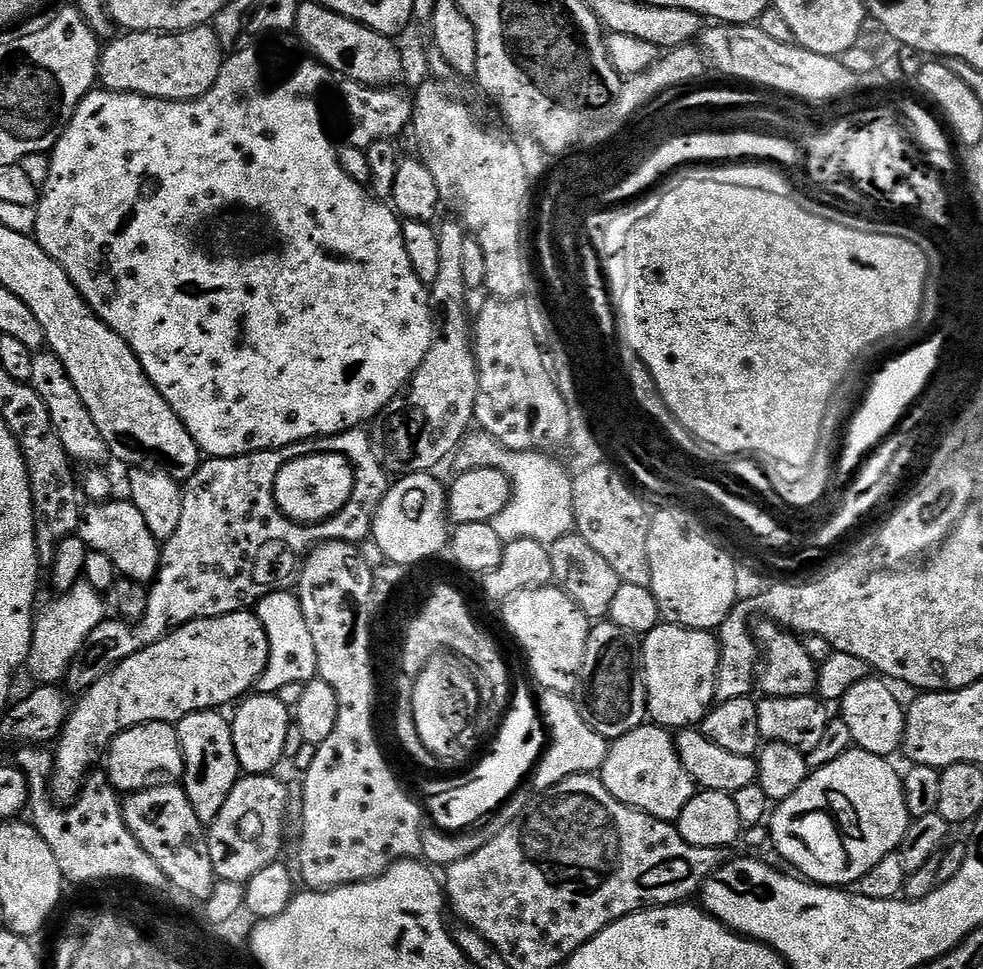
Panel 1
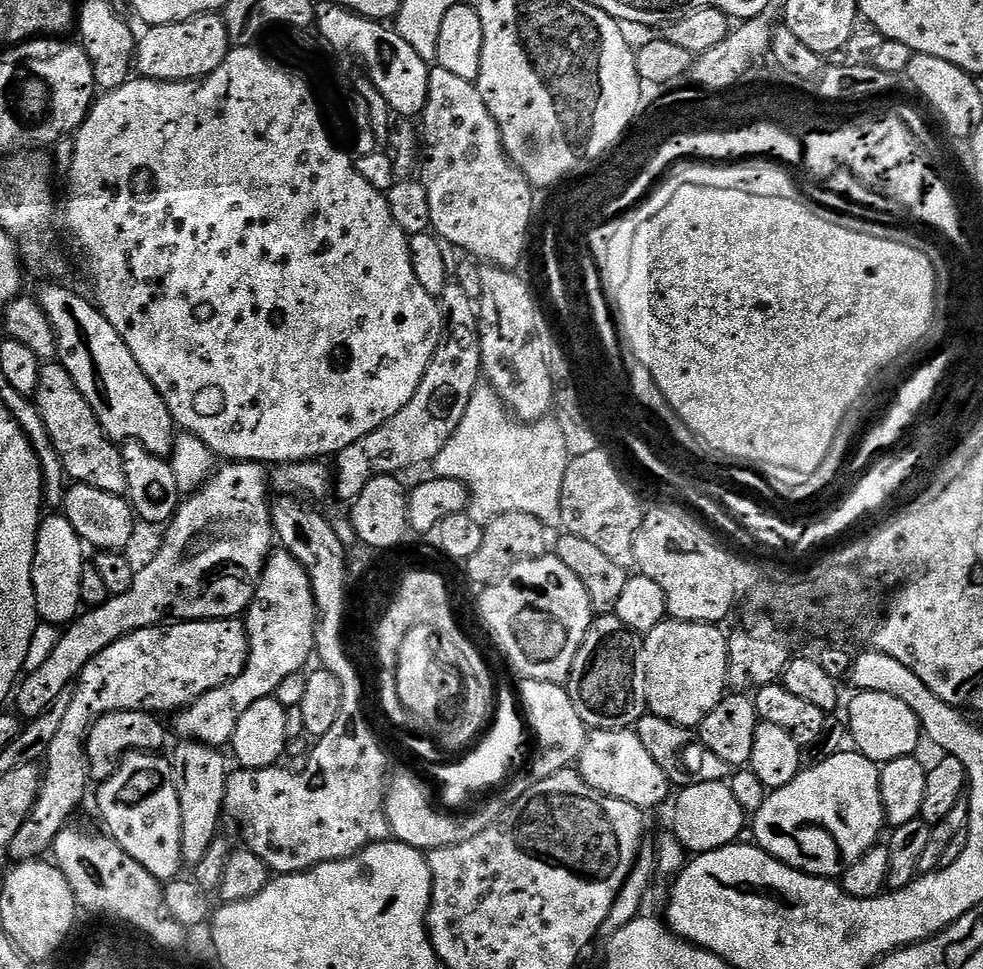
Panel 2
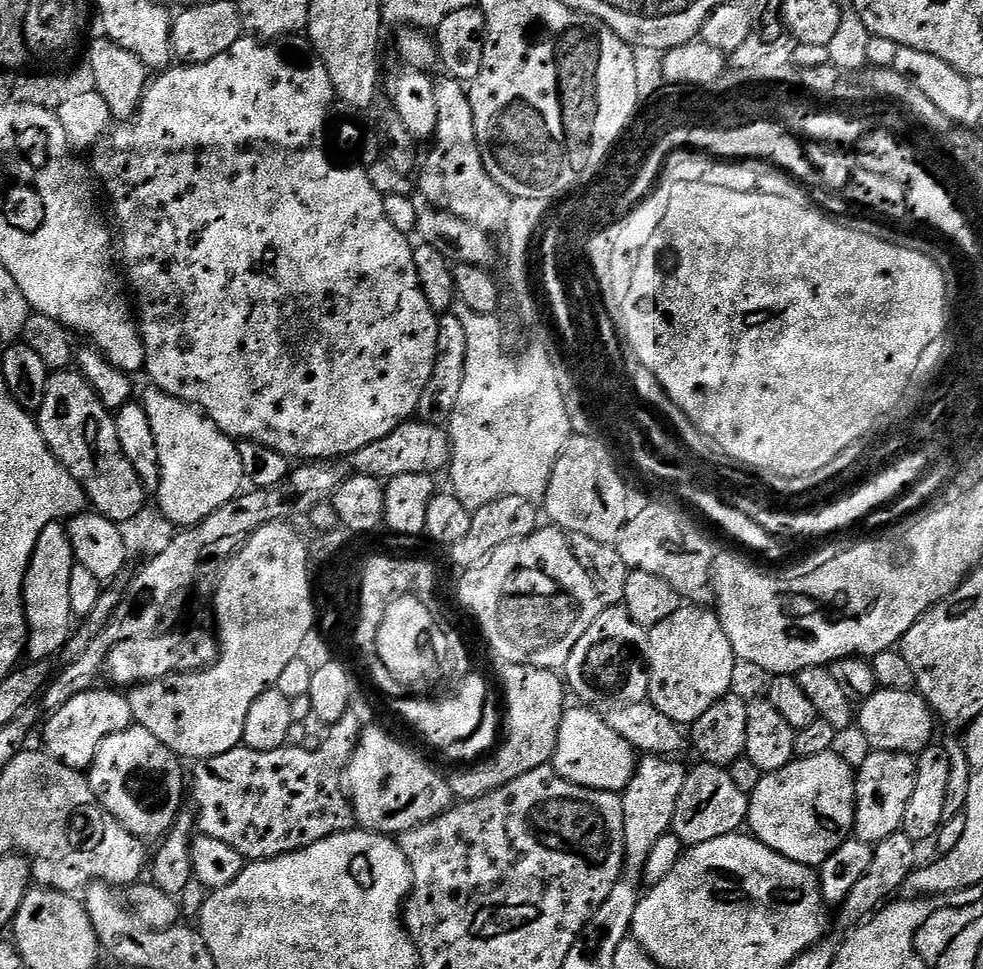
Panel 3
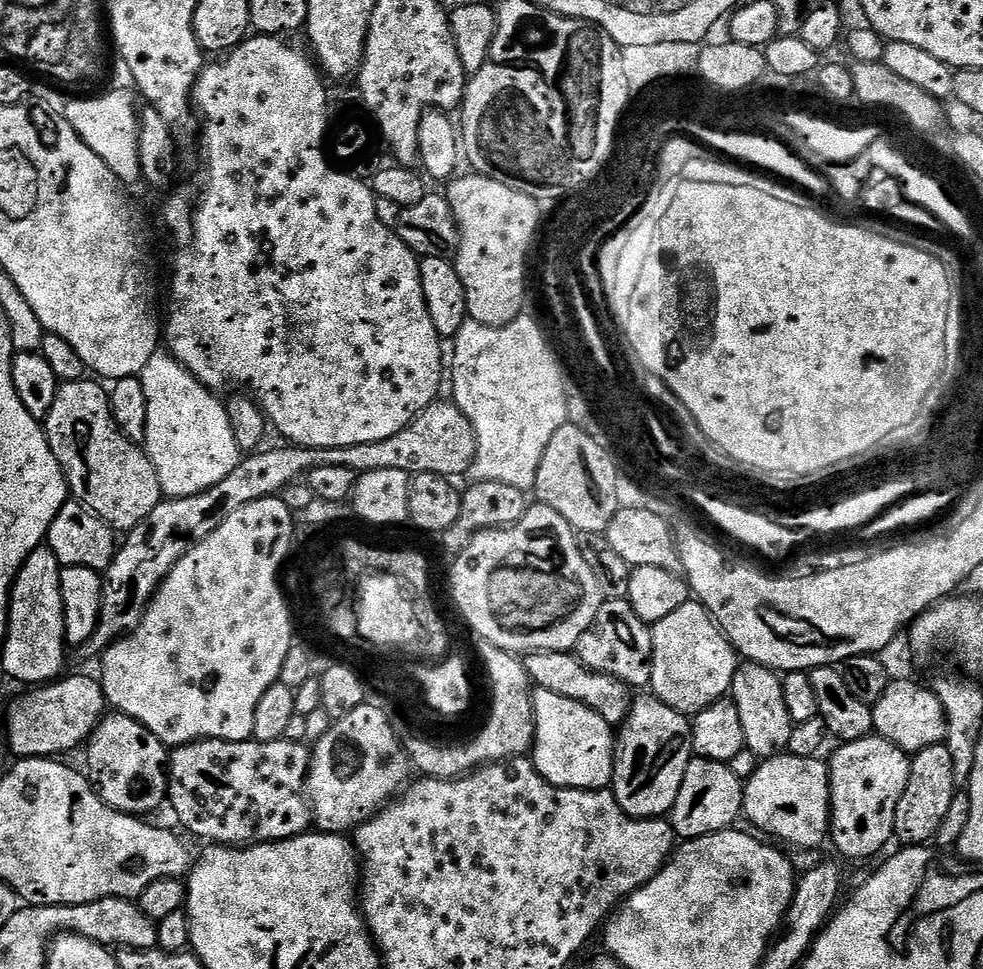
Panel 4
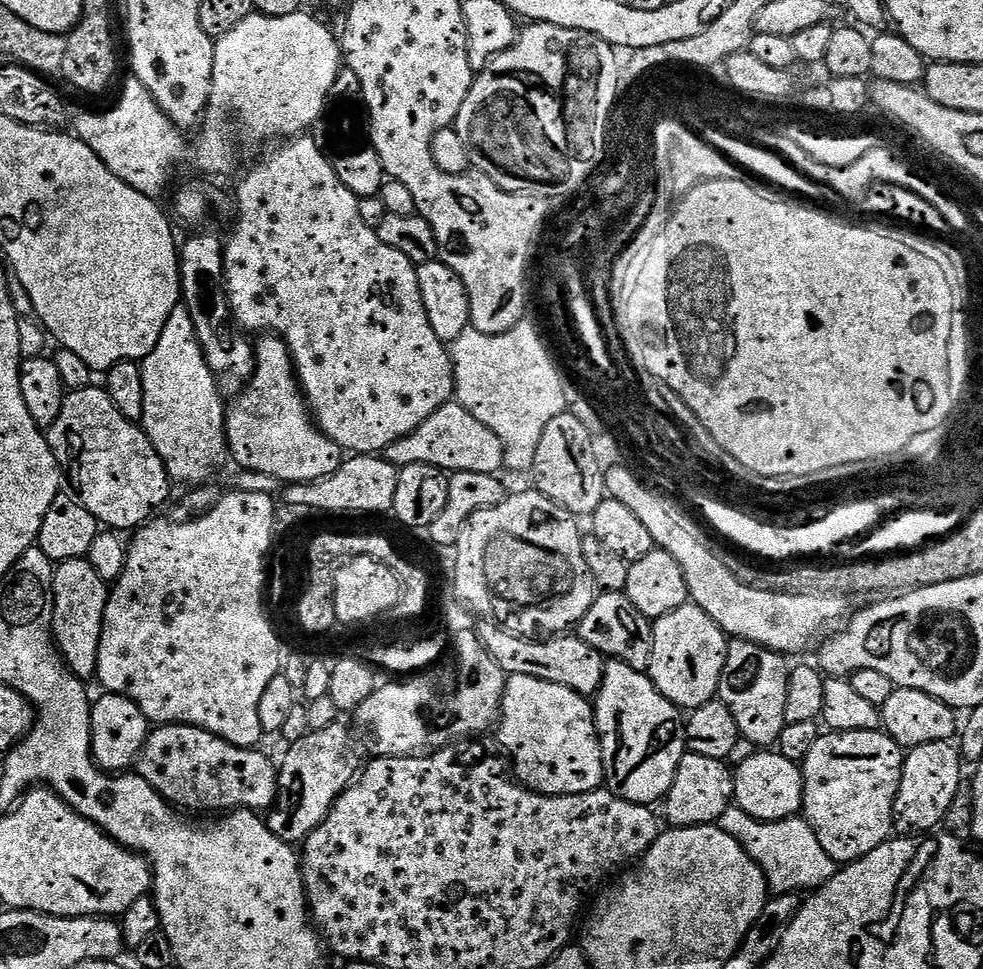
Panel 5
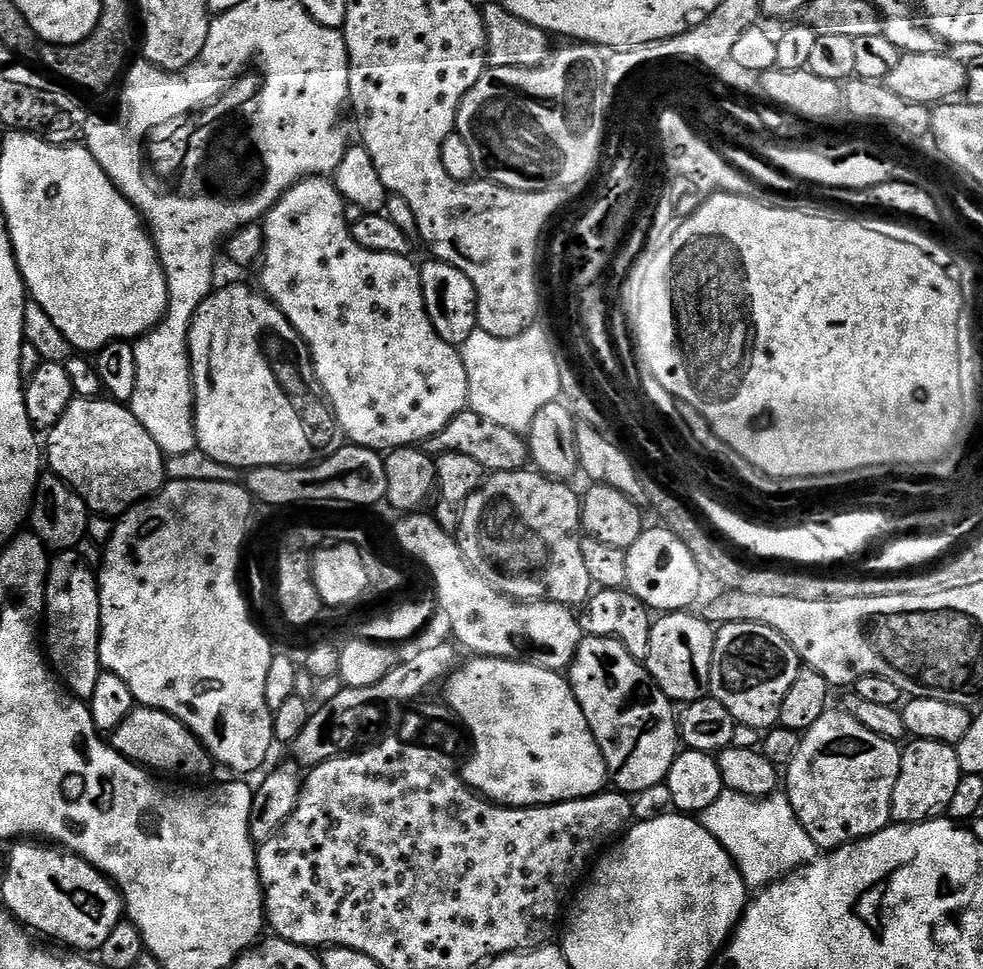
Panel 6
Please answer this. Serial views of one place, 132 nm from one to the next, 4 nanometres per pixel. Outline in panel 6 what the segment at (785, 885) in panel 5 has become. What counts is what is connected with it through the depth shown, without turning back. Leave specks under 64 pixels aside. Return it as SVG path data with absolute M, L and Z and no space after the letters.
M725 790L698 819L714 838L730 854L737 870L744 875L749 889L759 890L795 872L797 868L812 863L818 855L814 838L806 834L794 806L790 806L787 795L747 796Z

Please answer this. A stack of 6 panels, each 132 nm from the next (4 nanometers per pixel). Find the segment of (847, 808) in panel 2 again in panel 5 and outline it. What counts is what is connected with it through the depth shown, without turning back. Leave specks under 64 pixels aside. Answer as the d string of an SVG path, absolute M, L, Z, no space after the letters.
M757 750L743 758L745 760L740 765L735 765L732 777L735 807L746 810L746 814L759 820L791 820L799 817L804 807L804 773L801 765L778 750Z

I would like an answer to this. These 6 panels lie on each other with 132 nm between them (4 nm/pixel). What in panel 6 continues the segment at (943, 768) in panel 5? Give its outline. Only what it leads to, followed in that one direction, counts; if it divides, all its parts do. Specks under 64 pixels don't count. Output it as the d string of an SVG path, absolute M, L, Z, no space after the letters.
M918 739L911 743L909 748L901 751L898 782L894 782L892 818L897 824L921 824L923 820L943 817L954 799L954 790L958 790L962 775L953 745Z

